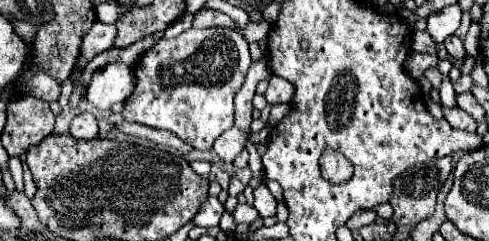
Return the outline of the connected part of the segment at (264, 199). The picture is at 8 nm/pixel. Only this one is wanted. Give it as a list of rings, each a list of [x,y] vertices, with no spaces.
[[[259,186],[257,190],[255,190],[255,202],[253,202],[253,206],[255,206],[255,210],[259,212],[259,216],[261,218],[267,218],[267,216],[275,216],[275,208],[277,208],[277,202],[275,202],[275,198],[269,194],[269,190],[267,190],[267,186]]]

